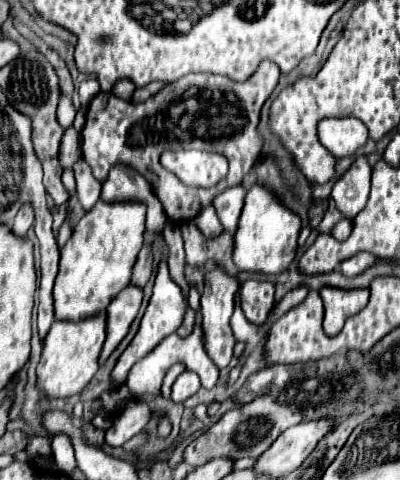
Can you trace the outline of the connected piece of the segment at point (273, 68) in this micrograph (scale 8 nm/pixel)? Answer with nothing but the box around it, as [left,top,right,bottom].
[83,59,279,223]

